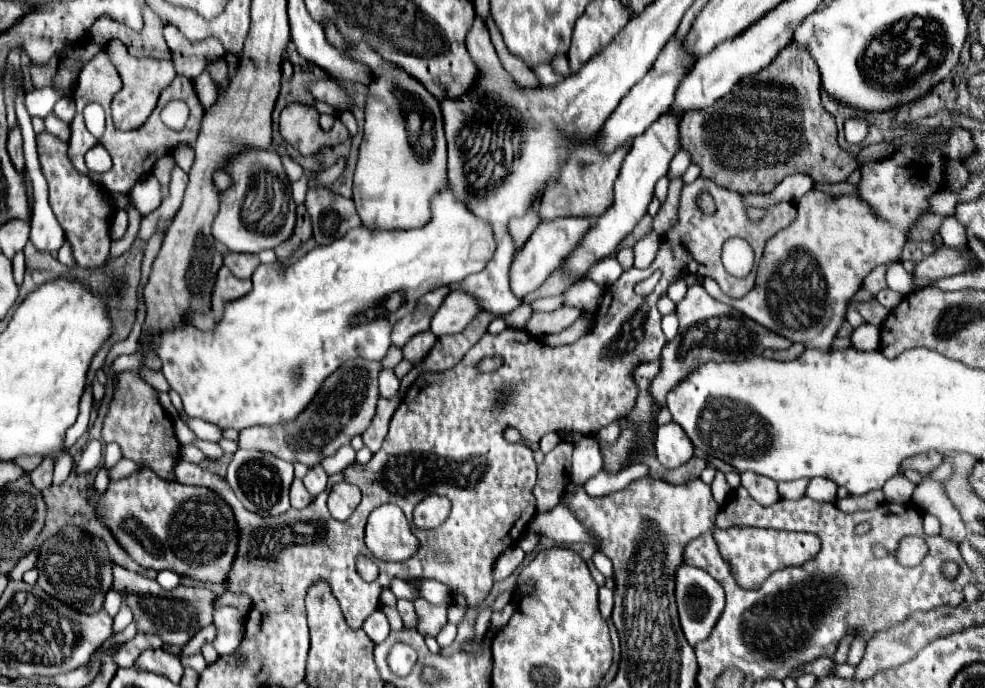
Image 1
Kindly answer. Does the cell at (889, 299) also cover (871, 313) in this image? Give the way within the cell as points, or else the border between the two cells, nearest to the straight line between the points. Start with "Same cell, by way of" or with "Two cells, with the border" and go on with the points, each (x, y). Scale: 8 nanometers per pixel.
Two cells, with the border (874, 298), (879, 302), (879, 304), (881, 304), (886, 309), (887, 312)

